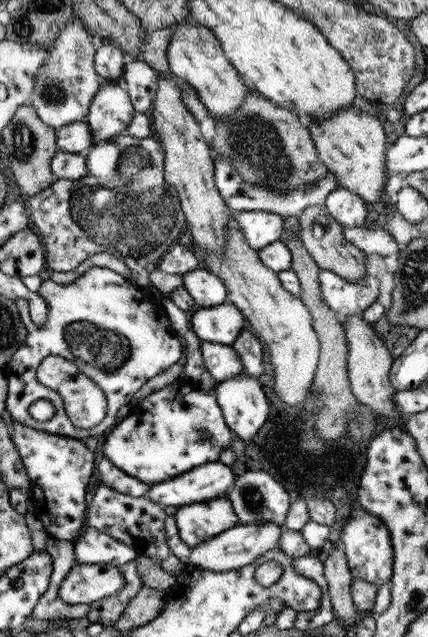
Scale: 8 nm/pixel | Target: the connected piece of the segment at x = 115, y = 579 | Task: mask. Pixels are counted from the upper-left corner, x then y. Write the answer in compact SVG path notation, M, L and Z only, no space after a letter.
M112 563L75 564L74 569L65 573L59 590L64 604L70 606L90 605L104 597L113 597L125 587L126 581L119 568Z

